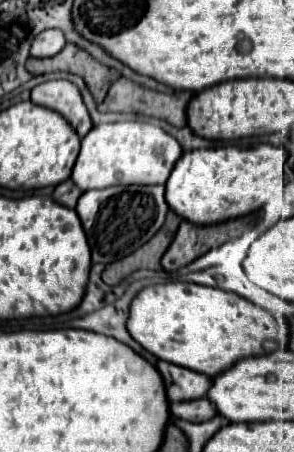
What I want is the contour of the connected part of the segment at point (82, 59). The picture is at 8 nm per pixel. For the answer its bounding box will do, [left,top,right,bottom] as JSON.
[30,44,120,104]

